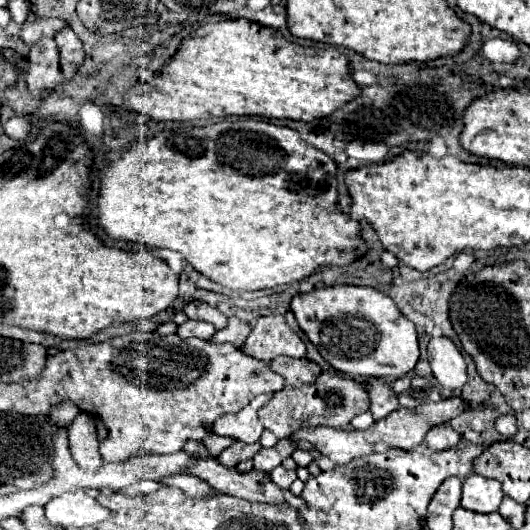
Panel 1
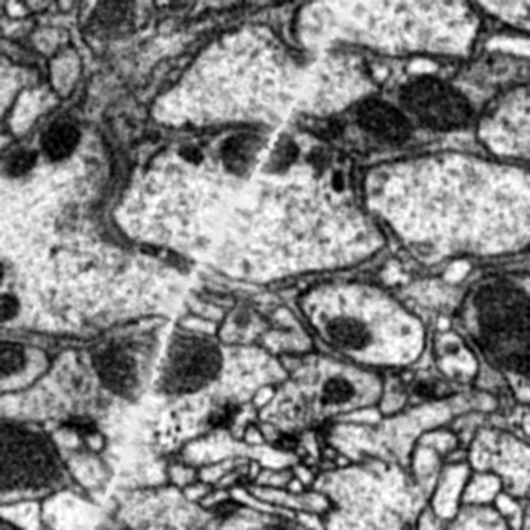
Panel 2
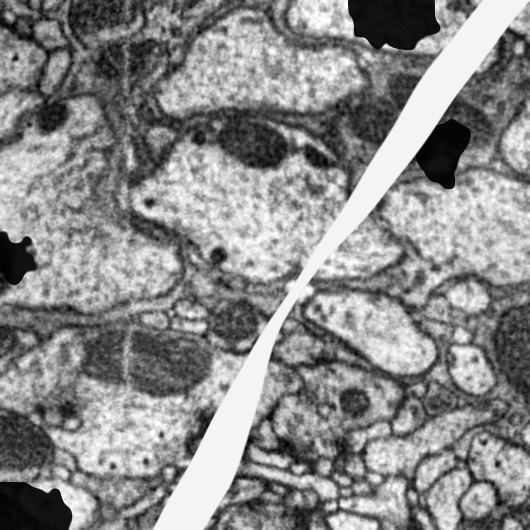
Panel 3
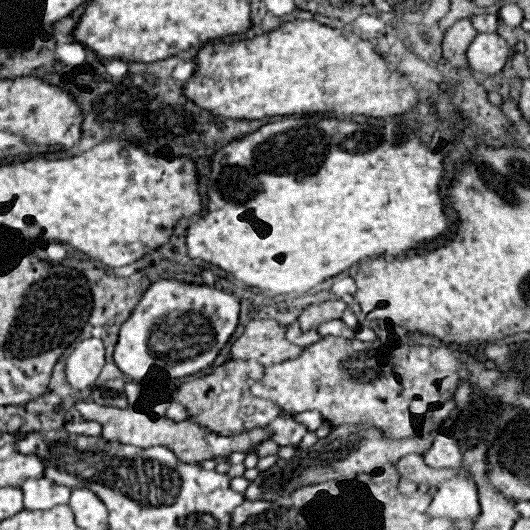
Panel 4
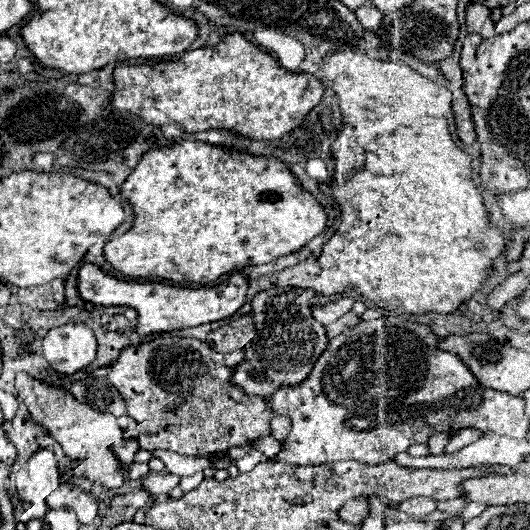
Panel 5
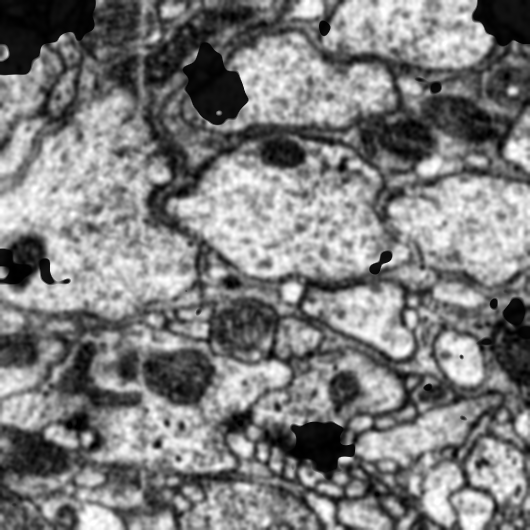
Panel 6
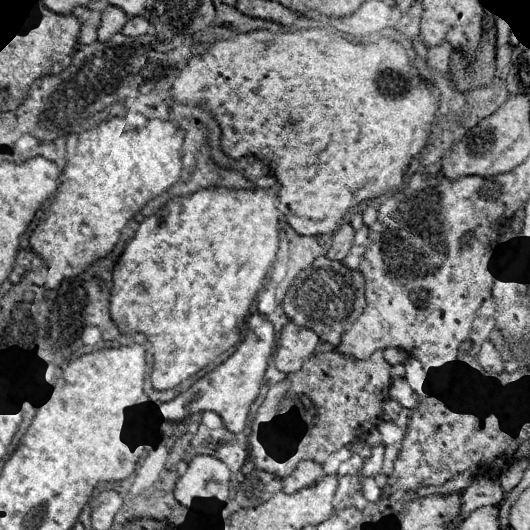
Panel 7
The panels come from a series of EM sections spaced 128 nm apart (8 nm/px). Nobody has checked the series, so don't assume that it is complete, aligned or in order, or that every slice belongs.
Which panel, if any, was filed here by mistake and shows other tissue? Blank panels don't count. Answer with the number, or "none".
none

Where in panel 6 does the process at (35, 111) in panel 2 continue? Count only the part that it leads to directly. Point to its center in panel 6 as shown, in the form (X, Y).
(19, 146)

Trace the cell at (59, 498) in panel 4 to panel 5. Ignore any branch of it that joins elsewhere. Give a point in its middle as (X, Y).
(61, 527)

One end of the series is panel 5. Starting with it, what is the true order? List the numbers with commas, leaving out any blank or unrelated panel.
5, 7, 6, 3, 2, 1, 4

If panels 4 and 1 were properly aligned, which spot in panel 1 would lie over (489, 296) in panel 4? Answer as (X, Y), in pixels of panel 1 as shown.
(40, 296)

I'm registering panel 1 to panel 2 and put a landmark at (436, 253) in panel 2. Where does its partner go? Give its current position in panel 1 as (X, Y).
(433, 259)

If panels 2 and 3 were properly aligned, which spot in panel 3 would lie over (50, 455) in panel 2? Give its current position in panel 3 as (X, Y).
(34, 437)

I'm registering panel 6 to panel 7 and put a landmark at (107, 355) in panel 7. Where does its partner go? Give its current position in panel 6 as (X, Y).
(427, 199)

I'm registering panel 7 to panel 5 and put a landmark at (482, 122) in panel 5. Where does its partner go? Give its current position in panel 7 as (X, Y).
(288, 3)

